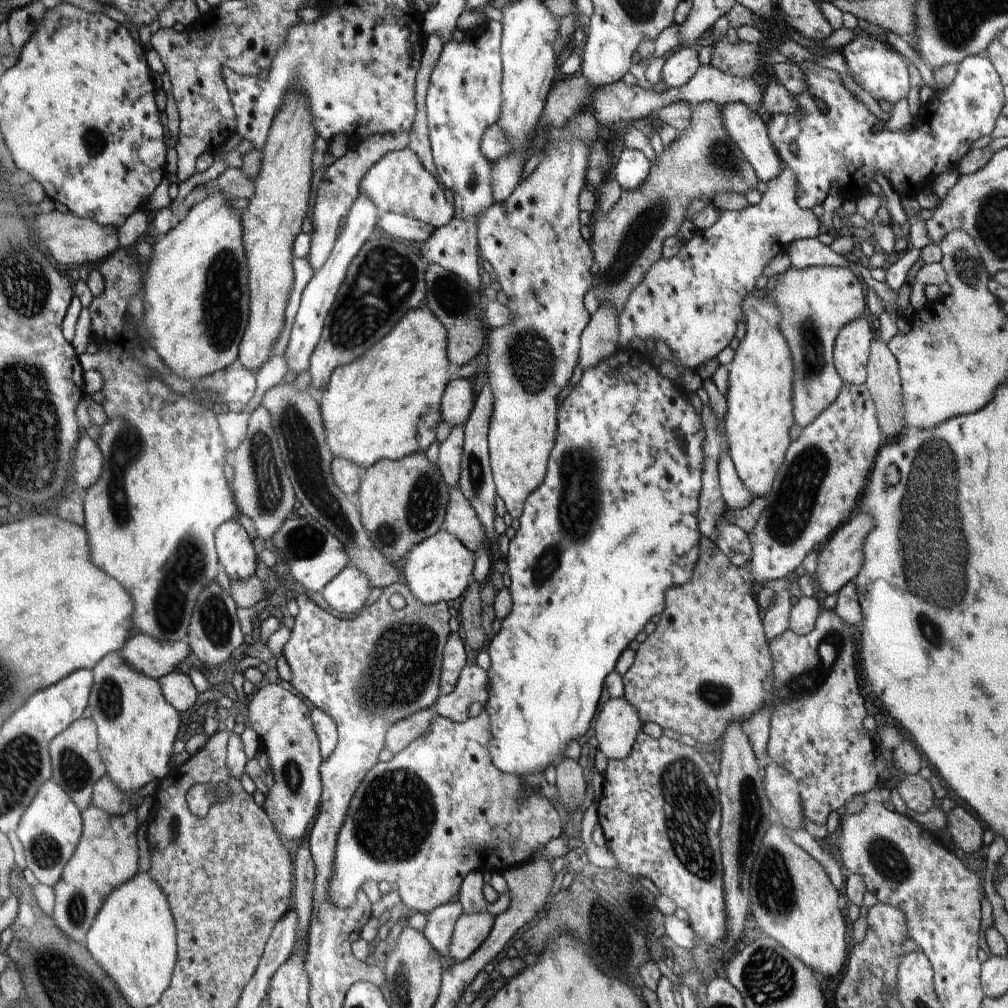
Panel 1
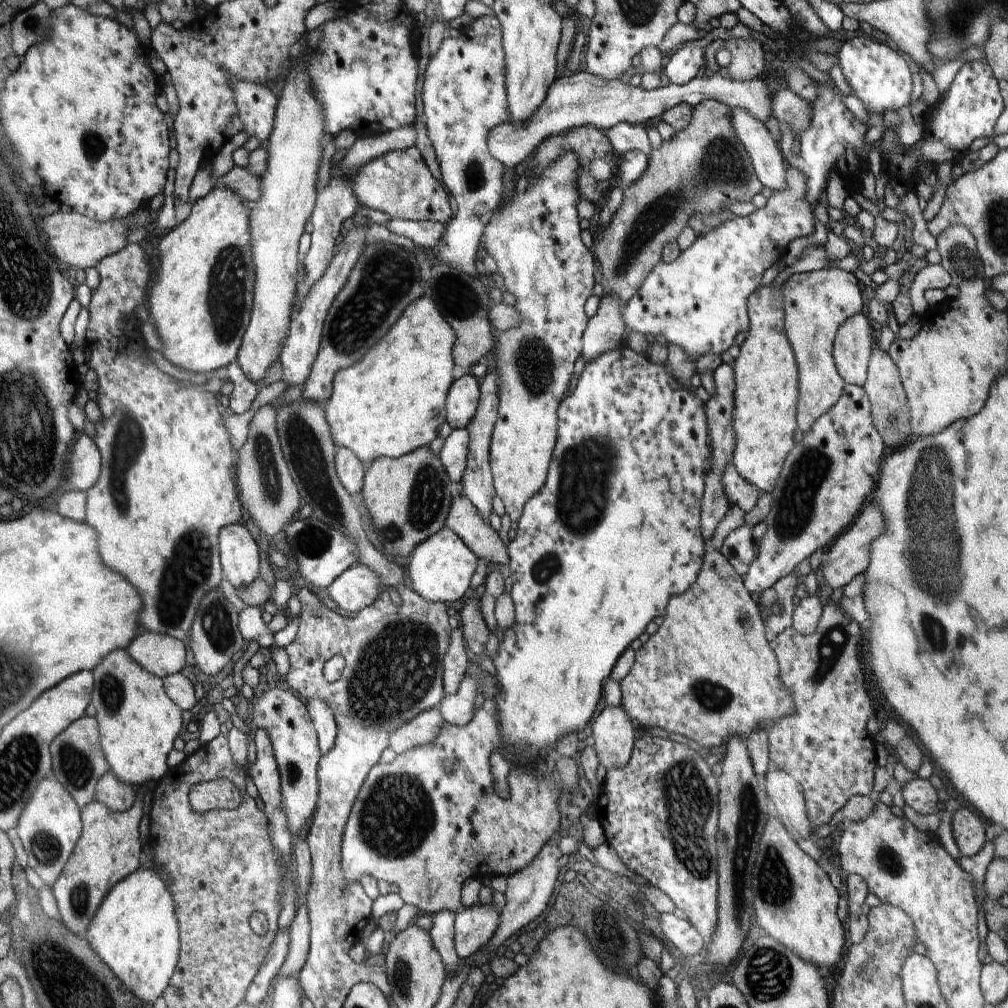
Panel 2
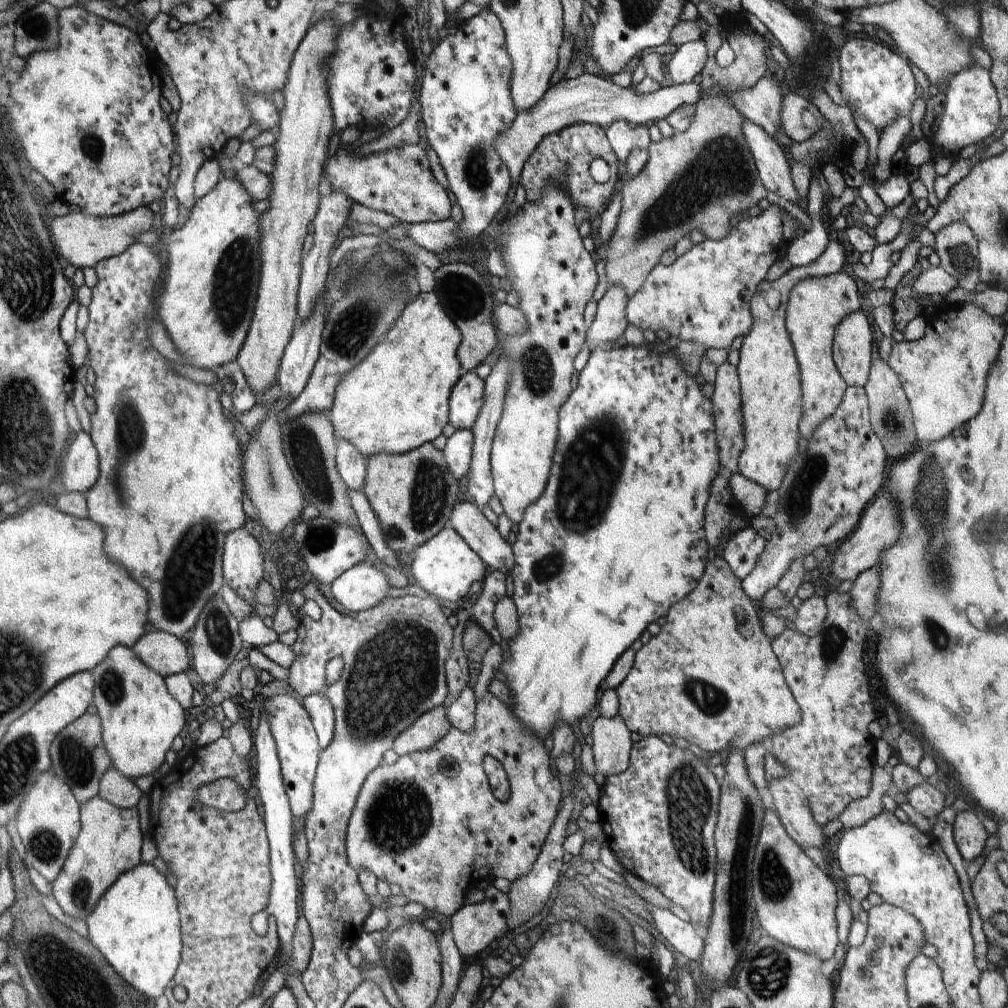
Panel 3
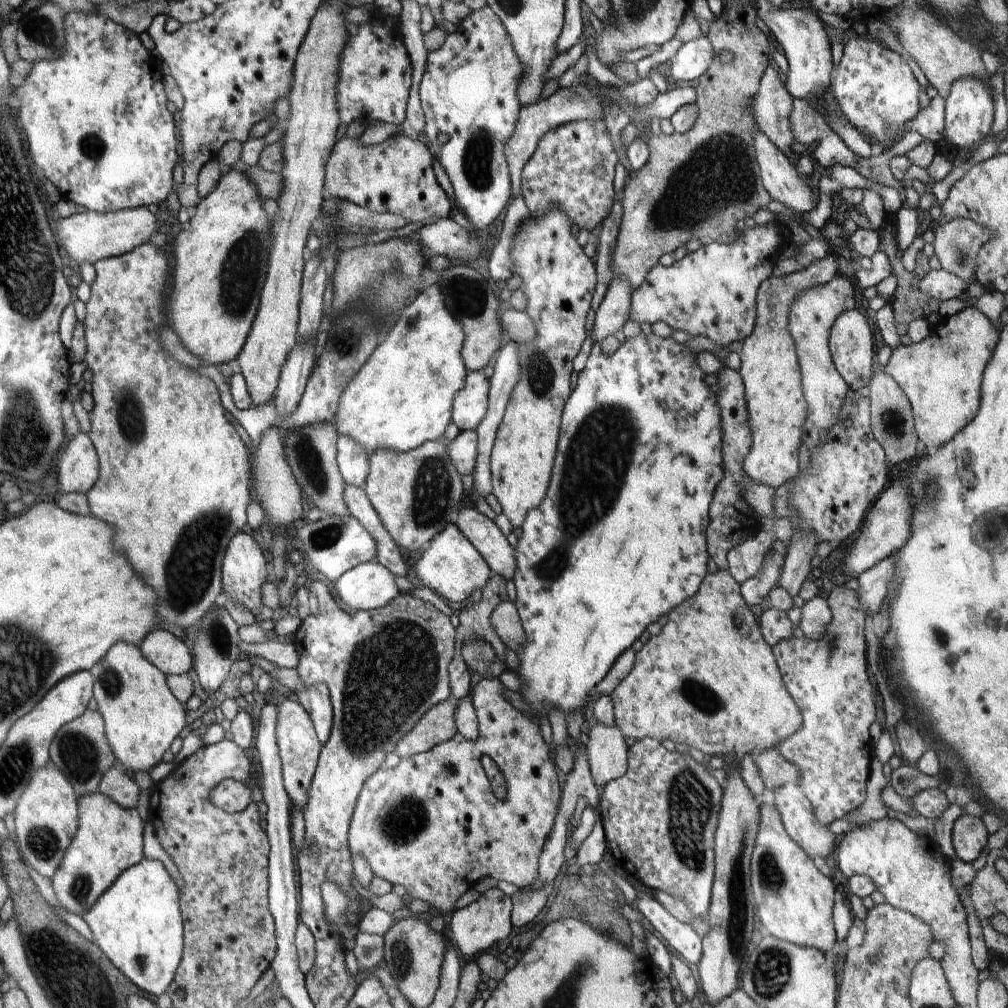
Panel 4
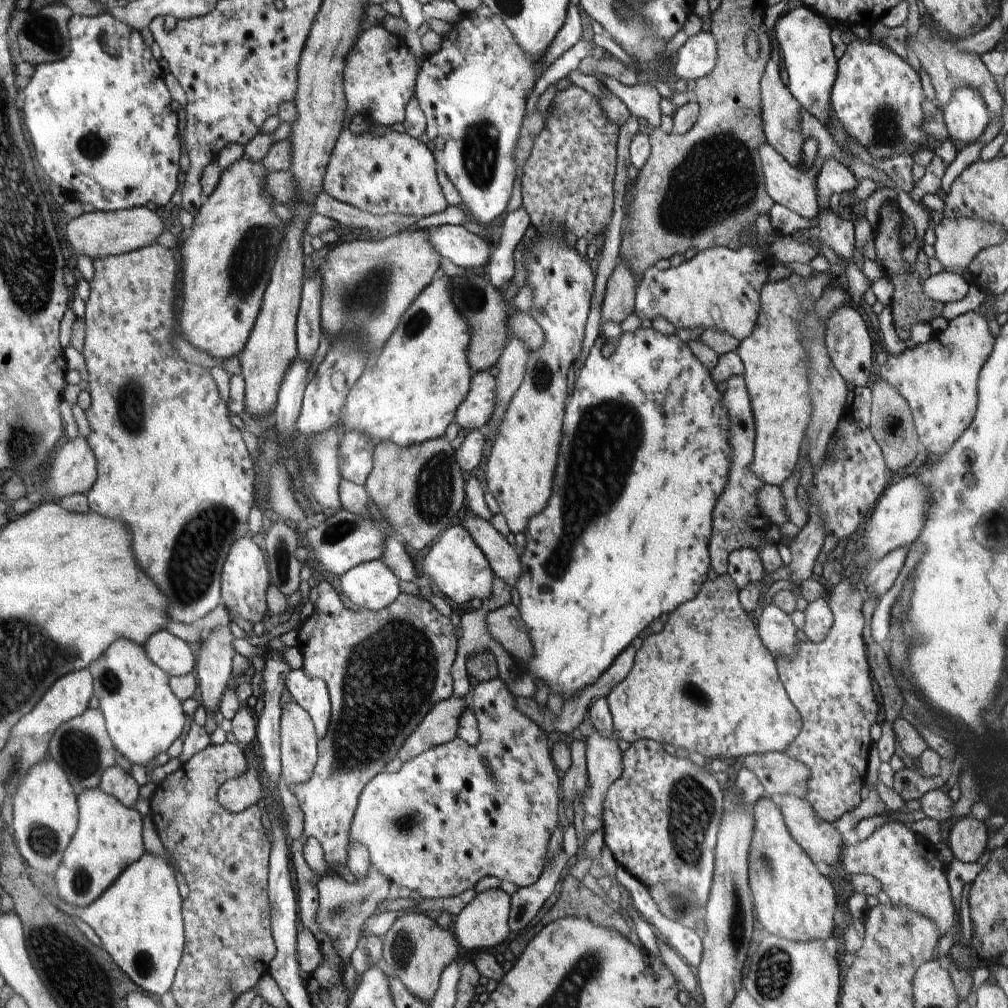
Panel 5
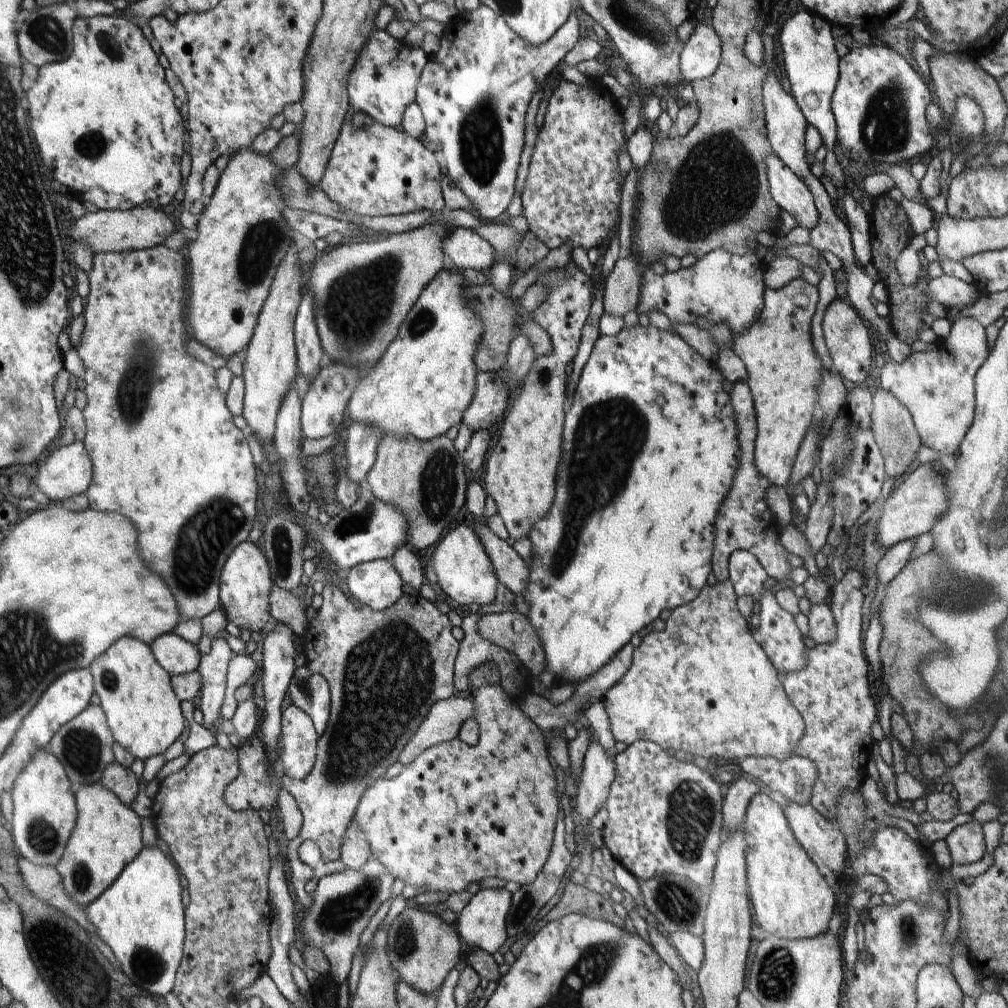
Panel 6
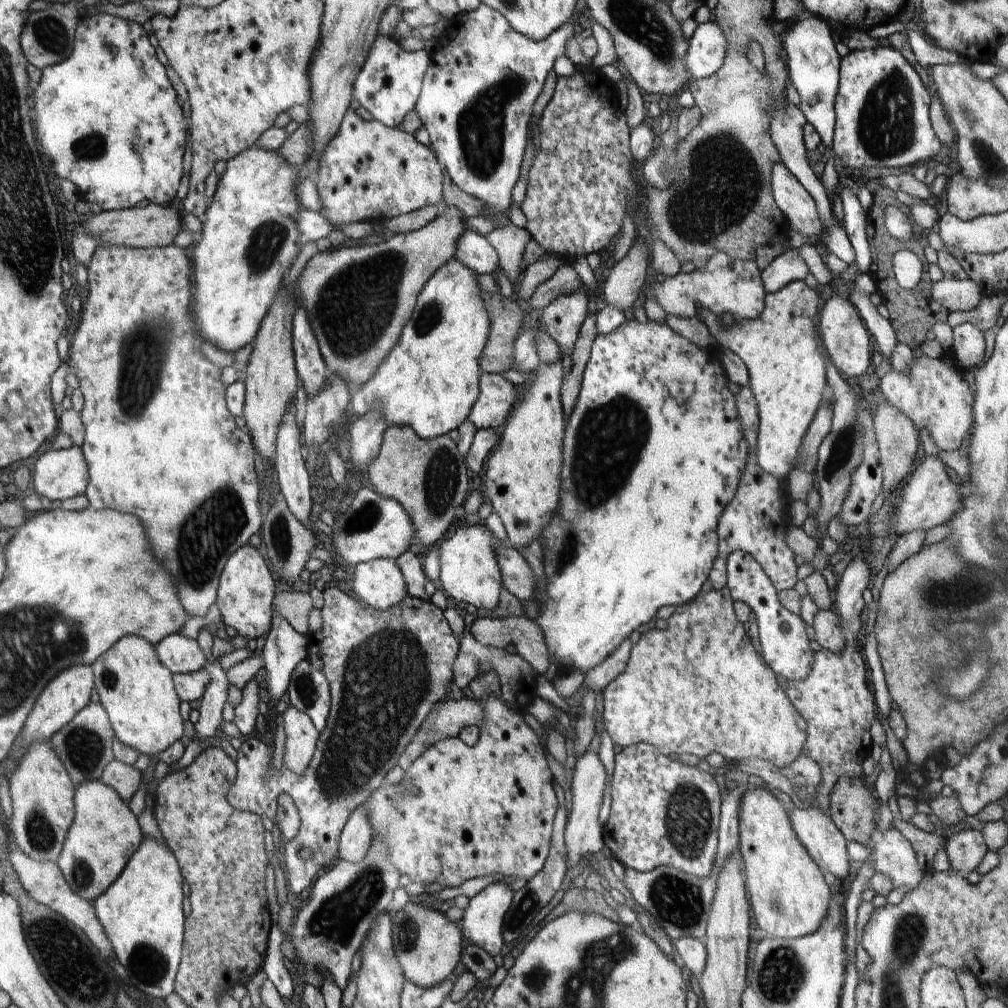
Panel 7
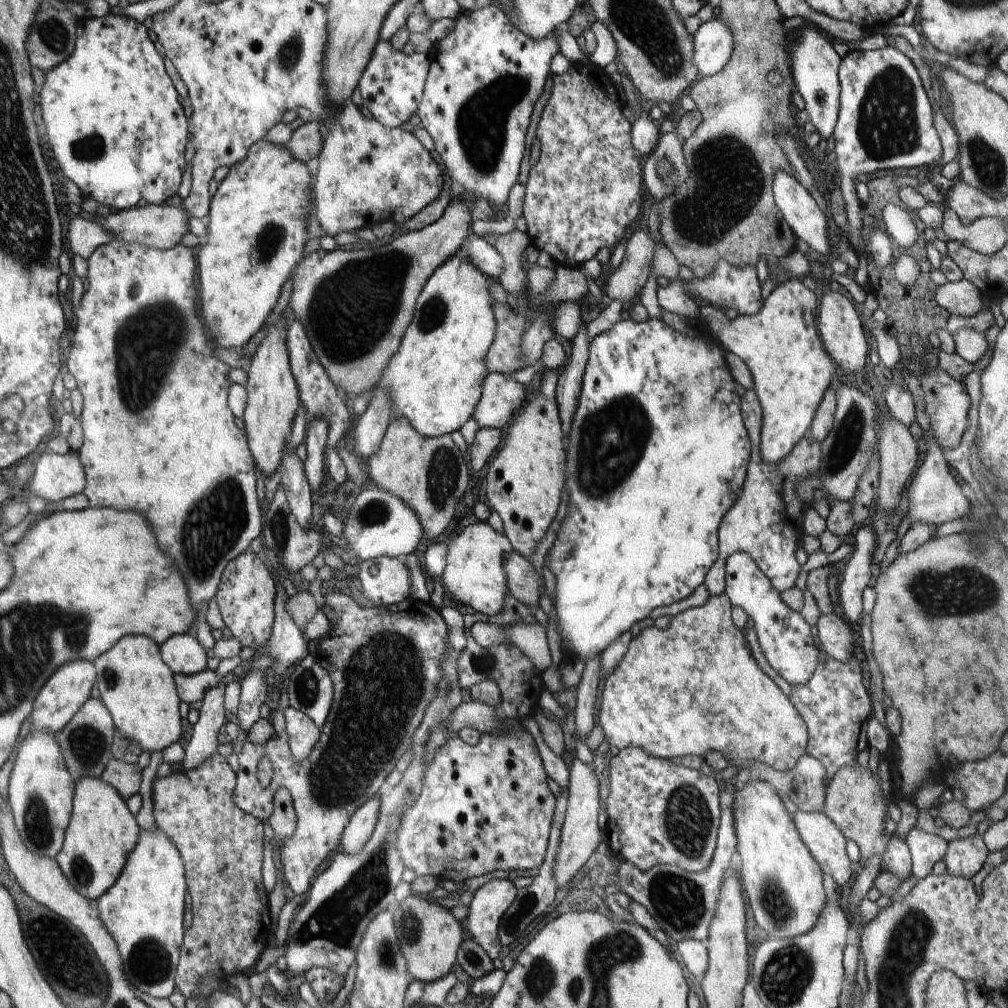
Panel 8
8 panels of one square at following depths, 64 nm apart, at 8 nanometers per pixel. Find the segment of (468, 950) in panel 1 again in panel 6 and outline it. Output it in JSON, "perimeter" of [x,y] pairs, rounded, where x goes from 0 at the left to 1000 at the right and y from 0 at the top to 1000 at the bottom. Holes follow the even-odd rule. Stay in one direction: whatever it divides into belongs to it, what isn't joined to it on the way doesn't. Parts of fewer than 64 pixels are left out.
{"perimeter":[[[477,881],[468,888],[464,899],[454,908],[450,918],[454,929],[467,940],[474,940],[484,946],[494,944],[504,933],[502,929],[502,909],[507,897],[508,886],[502,881]]]}

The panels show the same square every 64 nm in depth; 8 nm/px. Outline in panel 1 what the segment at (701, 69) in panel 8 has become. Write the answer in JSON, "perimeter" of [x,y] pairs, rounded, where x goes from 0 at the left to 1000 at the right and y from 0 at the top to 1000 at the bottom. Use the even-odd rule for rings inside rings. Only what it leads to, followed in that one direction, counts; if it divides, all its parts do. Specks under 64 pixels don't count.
{"perimeter":[[[673,47],[663,54],[656,78],[665,88],[676,87],[684,81],[694,65],[691,48]]]}

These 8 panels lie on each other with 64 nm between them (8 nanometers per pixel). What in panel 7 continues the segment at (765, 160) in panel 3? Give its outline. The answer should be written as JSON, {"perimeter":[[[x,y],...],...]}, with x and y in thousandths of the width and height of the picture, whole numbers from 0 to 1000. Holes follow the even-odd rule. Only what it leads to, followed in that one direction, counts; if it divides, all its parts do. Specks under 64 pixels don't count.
{"perimeter":[[[766,163],[765,185],[783,226],[805,240],[808,234],[813,234],[815,220],[806,193],[777,163]]]}

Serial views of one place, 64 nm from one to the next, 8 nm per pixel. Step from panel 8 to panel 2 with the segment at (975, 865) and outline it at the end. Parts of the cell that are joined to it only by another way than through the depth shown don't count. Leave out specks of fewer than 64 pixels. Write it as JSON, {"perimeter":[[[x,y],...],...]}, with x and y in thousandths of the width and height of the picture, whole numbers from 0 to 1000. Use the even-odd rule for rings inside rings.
{"perimeter":[[[958,801],[944,807],[944,827],[955,849],[964,850],[976,841],[976,815]]]}

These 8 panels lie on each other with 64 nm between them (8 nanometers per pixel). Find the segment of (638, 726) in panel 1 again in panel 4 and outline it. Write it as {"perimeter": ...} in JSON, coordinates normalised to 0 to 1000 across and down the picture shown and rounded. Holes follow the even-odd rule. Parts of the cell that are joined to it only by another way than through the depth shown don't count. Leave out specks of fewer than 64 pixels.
{"perimeter":[[[591,718],[587,722],[582,740],[582,755],[594,790],[603,776],[611,774],[623,764],[621,732],[609,719]]]}

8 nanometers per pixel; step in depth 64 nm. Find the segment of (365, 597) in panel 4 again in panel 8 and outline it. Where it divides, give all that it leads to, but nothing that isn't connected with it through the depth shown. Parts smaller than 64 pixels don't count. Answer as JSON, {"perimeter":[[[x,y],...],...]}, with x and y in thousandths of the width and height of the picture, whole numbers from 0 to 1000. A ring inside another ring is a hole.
{"perimeter":[[[395,553],[358,557],[355,575],[359,589],[373,601],[385,602],[407,594],[407,569]]]}

